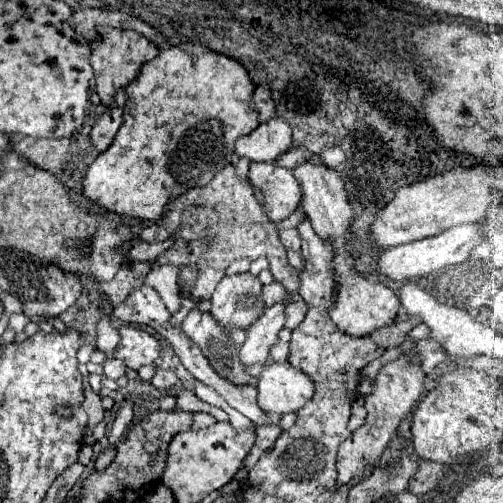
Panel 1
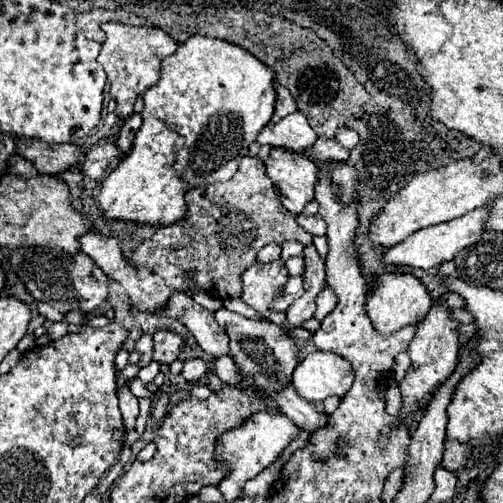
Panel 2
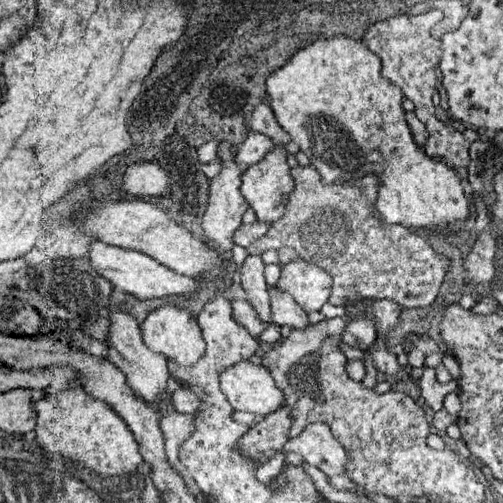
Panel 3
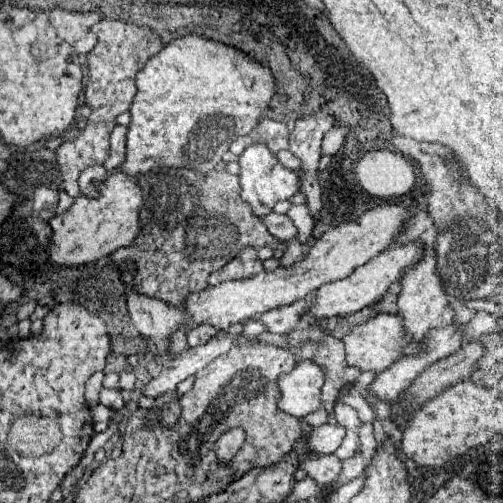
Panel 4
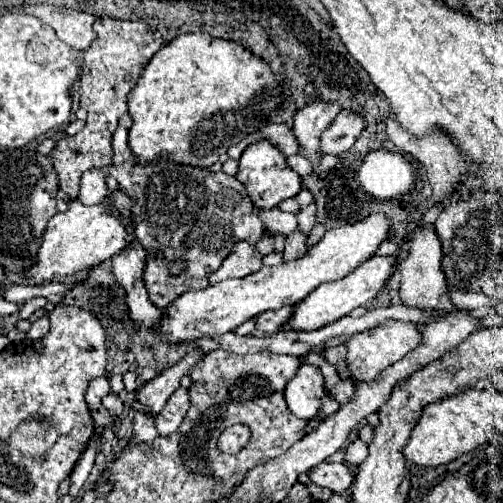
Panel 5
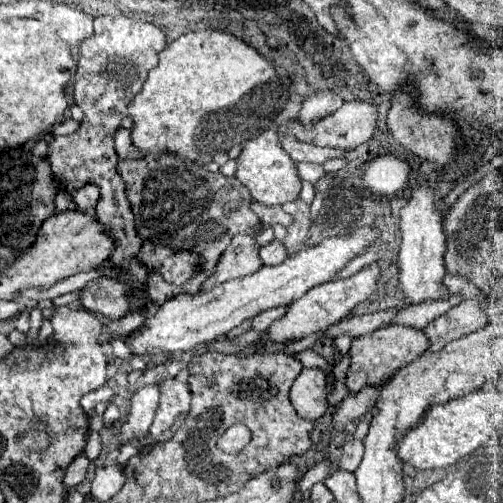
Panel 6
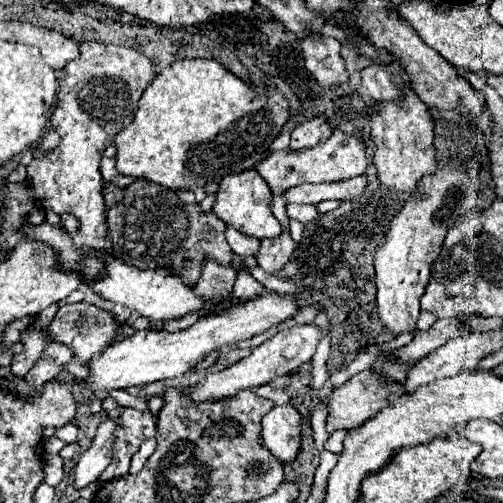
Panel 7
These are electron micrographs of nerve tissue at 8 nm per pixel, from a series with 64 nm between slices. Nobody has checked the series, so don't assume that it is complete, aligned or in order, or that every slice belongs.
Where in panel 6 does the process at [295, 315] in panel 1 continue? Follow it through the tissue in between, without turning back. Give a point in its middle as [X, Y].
[263, 322]

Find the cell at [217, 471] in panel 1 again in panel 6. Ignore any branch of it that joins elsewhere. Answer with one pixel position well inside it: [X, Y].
[237, 437]

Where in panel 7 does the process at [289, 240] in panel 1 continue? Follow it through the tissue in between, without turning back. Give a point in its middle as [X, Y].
[244, 247]

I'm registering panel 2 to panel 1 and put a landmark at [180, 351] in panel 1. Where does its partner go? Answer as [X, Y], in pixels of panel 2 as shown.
[212, 346]

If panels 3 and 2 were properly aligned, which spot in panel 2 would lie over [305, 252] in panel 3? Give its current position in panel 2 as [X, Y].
[258, 246]

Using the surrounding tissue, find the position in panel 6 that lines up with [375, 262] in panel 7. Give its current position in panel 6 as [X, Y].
[398, 219]

